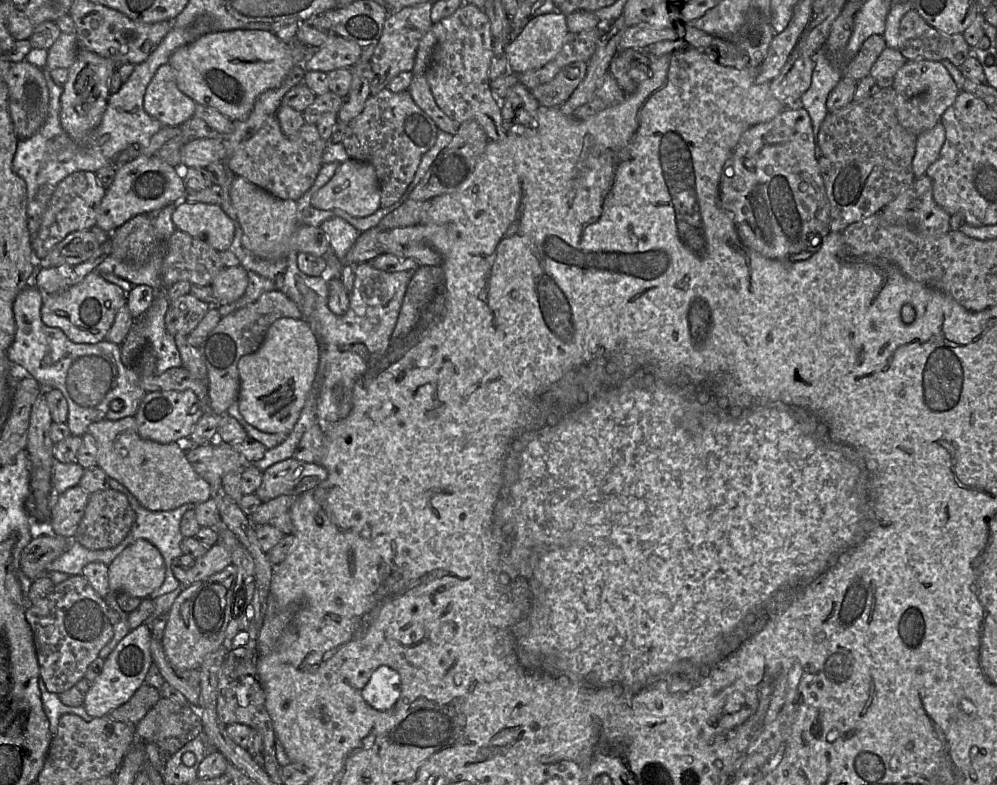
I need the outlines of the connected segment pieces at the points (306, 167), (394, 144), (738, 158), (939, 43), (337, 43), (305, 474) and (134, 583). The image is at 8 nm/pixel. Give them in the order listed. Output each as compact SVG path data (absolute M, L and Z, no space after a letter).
M275 114L268 117L255 134L238 144L226 165L236 175L273 196L297 201L315 182L323 166L322 156L328 143L320 137L316 124L304 123L295 137L285 136Z
M386 87L368 97L360 114L347 124L341 143L350 159L373 165L380 186L380 208L385 208L402 197L414 178L422 156L435 144L437 134L434 121L414 102L407 90L394 93Z
M800 106L786 108L768 122L751 126L726 161L719 184L721 207L728 212L746 247L769 259L796 262L792 257L813 247L813 254L830 232L830 204L819 163L815 157L813 129L807 111Z
M915 9L901 19L898 50L908 61L948 59L956 67L970 56L963 34L944 34L930 26Z
M334 35L303 63L306 71L328 73L338 68L350 68L361 56L362 48L354 41Z
M294 457L268 467L255 494L262 502L281 495L298 496L315 488L328 476L320 463L308 463Z
M138 539L108 565L109 591L147 598L163 584L165 572L160 551L151 542Z

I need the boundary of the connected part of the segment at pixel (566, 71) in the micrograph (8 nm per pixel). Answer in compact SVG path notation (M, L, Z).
M586 62L572 63L559 71L549 82L530 90L540 106L560 107L574 92L587 71Z

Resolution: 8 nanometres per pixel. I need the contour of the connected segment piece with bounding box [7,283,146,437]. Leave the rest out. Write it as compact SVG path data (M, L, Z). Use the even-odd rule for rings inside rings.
M30 283L20 291L14 300L15 337L7 350L8 359L13 367L21 368L23 372L27 373L24 375L33 377L43 389L58 389L63 394L68 404L66 424L71 435L82 437L87 433L87 428L91 423L104 418L119 420L128 416L135 416L146 392L140 386L140 378L135 369L126 367L121 362L120 345L107 340L95 344L72 342L61 329L46 326L42 322L42 303L43 294ZM115 399L123 402L123 408L118 412L110 410L110 403Z

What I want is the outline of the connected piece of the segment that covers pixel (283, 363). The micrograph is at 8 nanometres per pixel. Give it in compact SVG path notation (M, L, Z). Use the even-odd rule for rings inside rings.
M275 320L260 347L238 362L238 409L243 418L260 431L290 434L312 388L318 363L319 343L306 320Z

